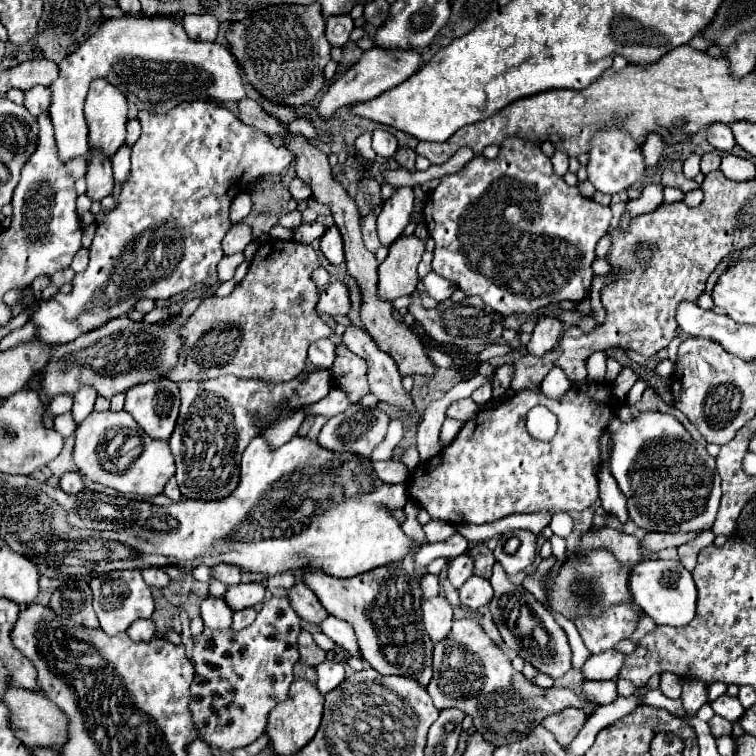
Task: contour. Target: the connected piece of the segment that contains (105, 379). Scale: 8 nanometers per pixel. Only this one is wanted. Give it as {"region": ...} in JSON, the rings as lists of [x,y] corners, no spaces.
{"region":[[[210,287],[204,295],[194,297],[182,305],[178,315],[172,321],[162,321],[154,325],[144,325],[140,321],[132,321],[128,317],[118,317],[94,329],[90,333],[80,335],[72,343],[58,345],[52,351],[52,359],[42,373],[42,393],[56,397],[60,393],[76,393],[82,385],[92,385],[98,389],[98,395],[112,399],[116,393],[124,393],[134,385],[156,381],[160,371],[168,371],[178,361],[180,351],[180,327],[194,313],[194,309],[202,303],[204,297],[212,297],[216,287]]]}

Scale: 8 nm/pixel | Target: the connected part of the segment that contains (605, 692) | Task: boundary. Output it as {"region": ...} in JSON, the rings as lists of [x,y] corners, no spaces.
{"region":[[[584,681],[582,689],[598,705],[608,705],[618,697],[616,681],[604,681],[604,683],[602,681]]]}

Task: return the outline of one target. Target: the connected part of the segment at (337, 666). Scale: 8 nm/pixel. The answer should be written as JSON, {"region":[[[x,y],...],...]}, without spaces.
{"region":[[[324,661],[316,667],[316,671],[318,671],[316,687],[322,695],[326,695],[328,691],[332,691],[334,687],[338,687],[344,681],[344,665],[342,663]]]}

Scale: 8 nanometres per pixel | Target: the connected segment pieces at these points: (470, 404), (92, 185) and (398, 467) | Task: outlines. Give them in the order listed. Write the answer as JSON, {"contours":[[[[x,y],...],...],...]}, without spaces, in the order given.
{"contours":[[[[466,397],[466,399],[454,401],[454,403],[448,407],[446,417],[452,417],[452,419],[458,419],[458,421],[466,423],[468,419],[472,419],[472,415],[476,415],[476,411],[480,411],[480,407],[478,407],[470,397]]],[[[92,155],[92,163],[88,163],[86,183],[88,183],[86,195],[92,201],[102,201],[106,195],[110,195],[114,189],[112,161],[104,159],[104,155]]],[[[388,459],[376,461],[376,473],[384,483],[404,483],[409,470],[403,463]]]]}

